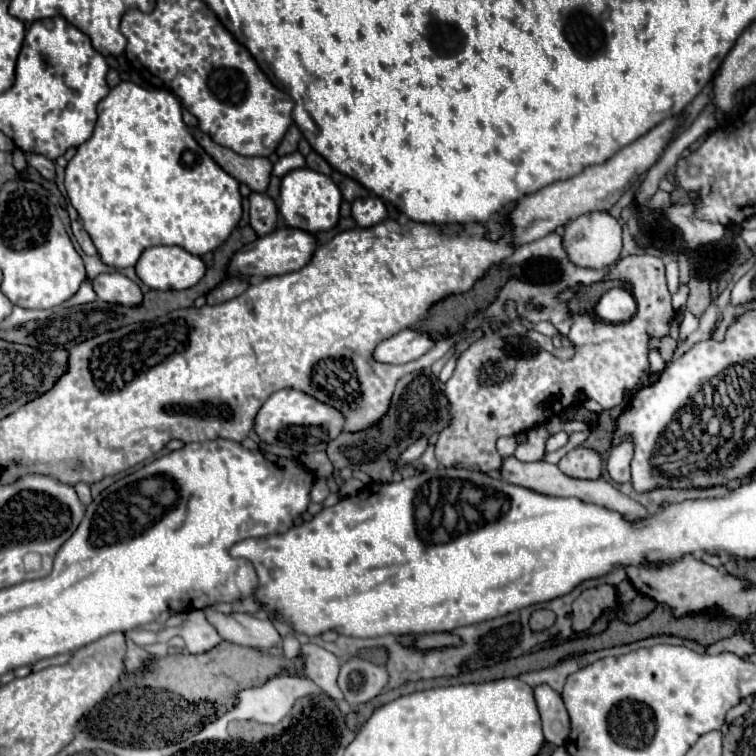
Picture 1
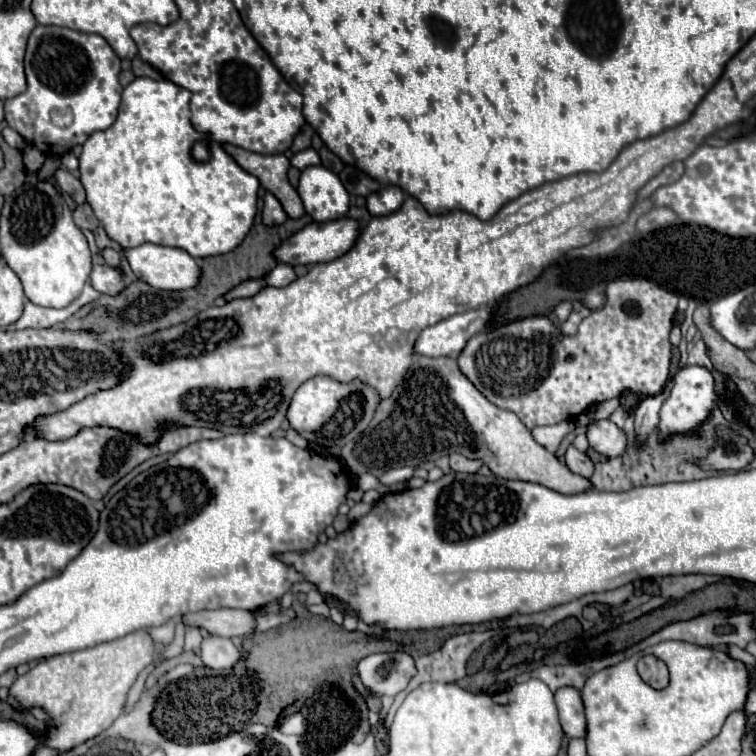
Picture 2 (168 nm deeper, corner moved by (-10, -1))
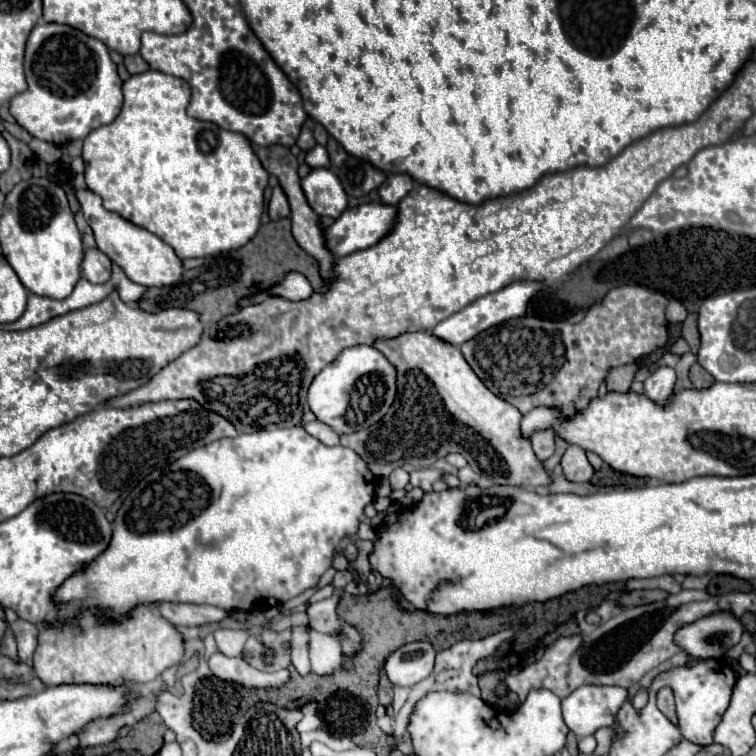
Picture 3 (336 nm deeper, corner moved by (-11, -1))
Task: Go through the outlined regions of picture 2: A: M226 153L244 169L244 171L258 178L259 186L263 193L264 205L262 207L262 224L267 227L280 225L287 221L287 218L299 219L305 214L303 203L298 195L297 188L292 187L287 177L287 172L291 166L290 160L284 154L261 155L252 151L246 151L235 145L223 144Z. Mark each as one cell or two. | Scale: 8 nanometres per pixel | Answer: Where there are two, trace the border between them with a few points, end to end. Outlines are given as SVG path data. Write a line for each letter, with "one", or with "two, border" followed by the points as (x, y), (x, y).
A: two, border (264, 192), (268, 191), (280, 203), (288, 217)

